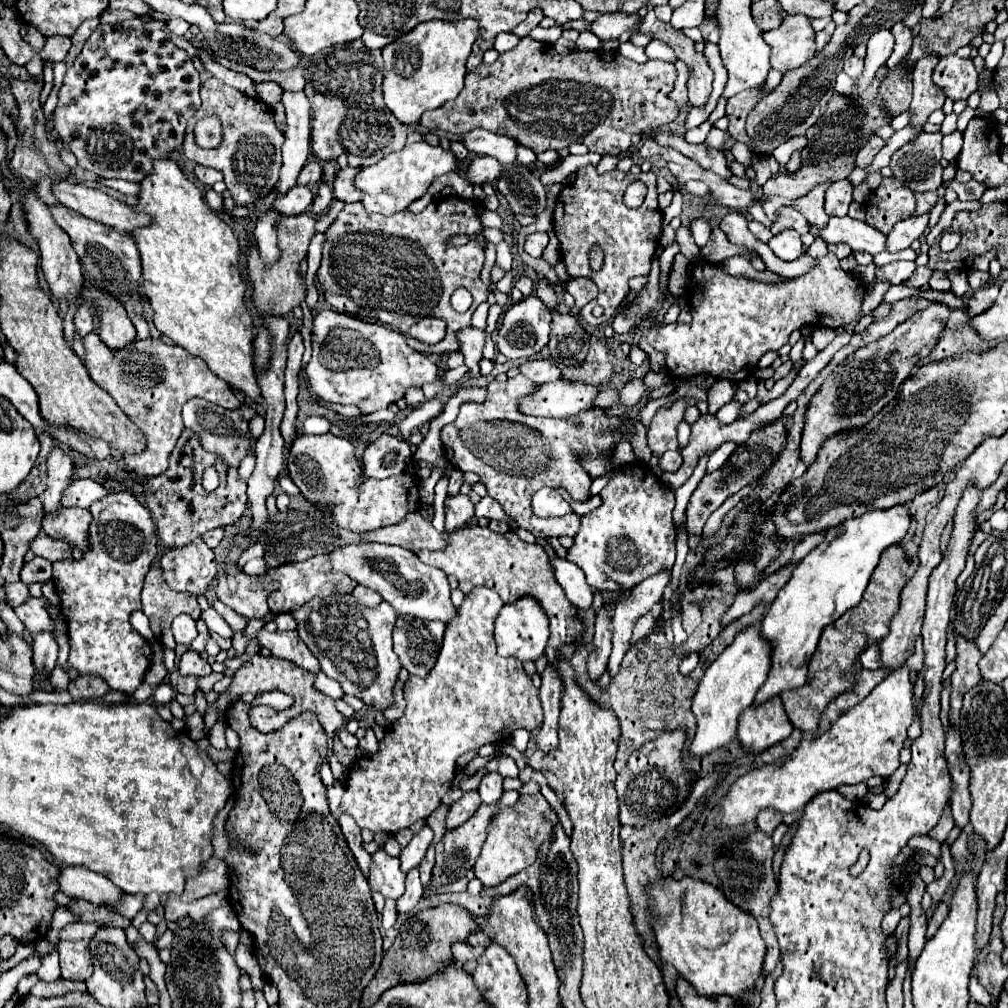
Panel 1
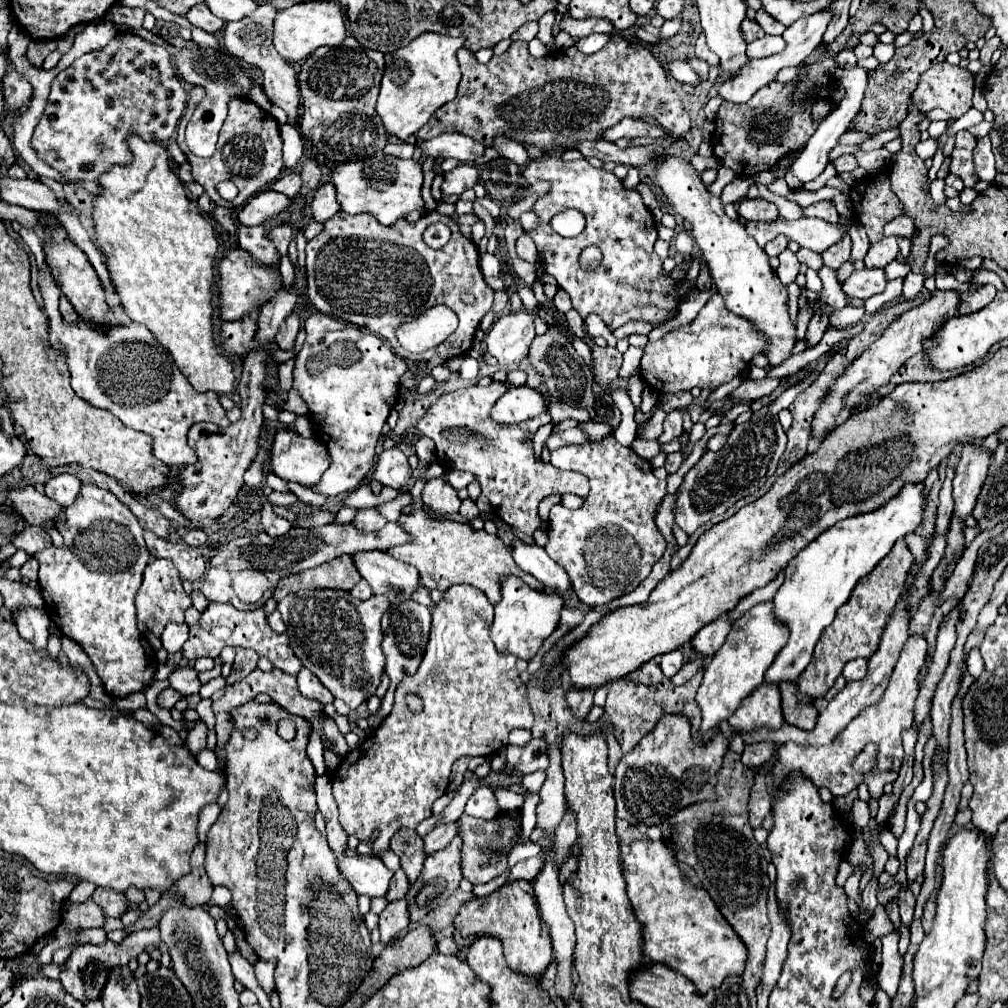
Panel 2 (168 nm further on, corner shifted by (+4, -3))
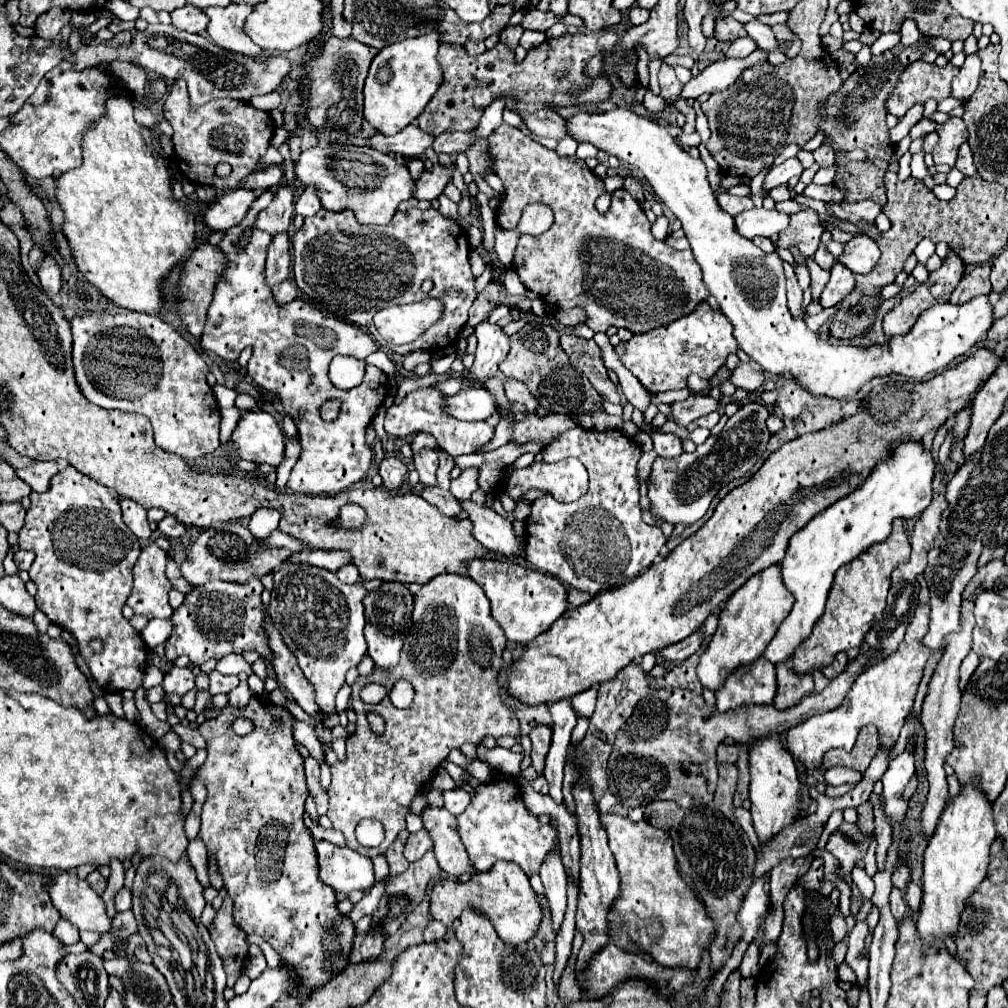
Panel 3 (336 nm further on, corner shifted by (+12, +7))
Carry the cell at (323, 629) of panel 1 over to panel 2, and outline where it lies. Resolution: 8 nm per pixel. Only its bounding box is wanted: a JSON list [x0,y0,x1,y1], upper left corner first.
[276,589,388,711]

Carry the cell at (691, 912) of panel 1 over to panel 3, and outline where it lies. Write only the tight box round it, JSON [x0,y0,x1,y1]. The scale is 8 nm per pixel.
[600,813,712,969]

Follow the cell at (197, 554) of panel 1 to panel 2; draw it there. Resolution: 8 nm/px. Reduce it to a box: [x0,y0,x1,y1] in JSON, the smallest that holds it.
[144,529,206,583]

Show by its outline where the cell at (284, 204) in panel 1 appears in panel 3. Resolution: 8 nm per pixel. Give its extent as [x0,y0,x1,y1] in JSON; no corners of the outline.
[204,189,256,231]

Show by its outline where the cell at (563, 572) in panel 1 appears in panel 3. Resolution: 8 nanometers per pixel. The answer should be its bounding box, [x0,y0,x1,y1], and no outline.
[458,501,518,557]

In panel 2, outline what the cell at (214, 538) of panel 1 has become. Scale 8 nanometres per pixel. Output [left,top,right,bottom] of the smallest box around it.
[182,529,208,547]

